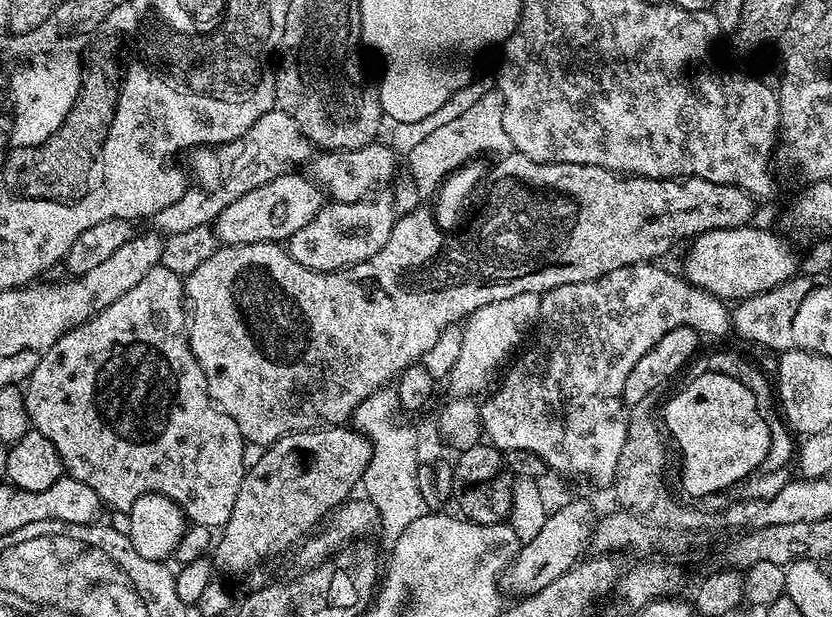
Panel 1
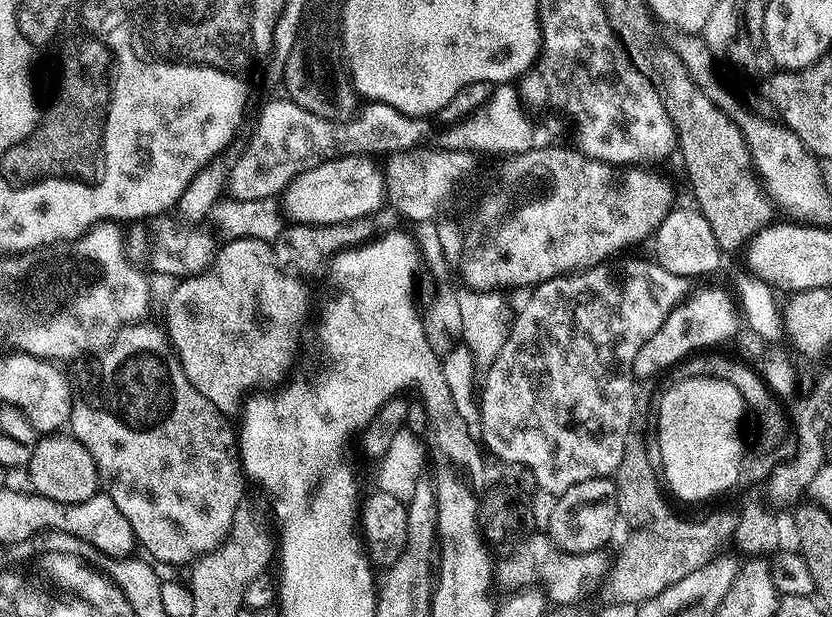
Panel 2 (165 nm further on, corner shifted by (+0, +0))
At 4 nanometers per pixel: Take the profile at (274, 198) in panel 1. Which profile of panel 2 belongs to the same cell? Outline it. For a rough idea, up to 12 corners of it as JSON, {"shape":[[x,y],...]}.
{"shape":[[370,156],[322,162],[289,182],[292,224],[371,217],[385,200]]}

